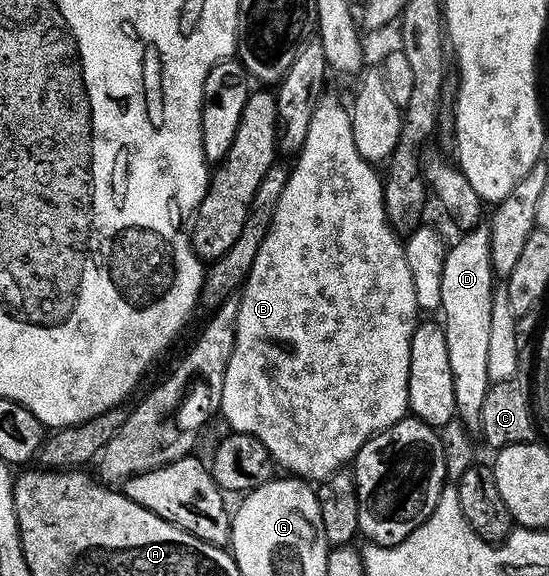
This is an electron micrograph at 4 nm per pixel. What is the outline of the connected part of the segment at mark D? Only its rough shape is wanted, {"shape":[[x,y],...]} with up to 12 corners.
{"shape":[[480,225],[446,248],[439,305],[458,418],[478,428],[497,276]]}

